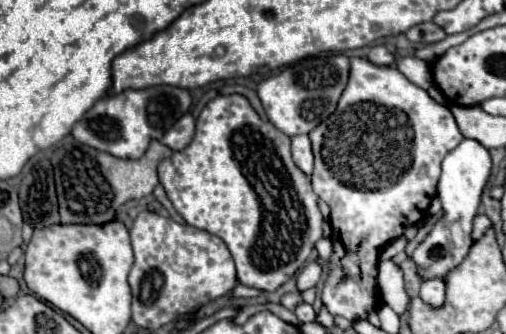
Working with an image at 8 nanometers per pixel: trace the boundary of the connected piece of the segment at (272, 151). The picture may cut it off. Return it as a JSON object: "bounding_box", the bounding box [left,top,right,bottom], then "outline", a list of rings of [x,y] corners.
{"bounding_box":[158,94,322,292],"outline":[[[230,94],[230,96],[218,96],[214,100],[210,100],[204,110],[200,112],[198,120],[196,120],[196,136],[194,140],[188,144],[186,150],[180,150],[180,152],[174,152],[170,158],[162,160],[158,164],[158,178],[160,178],[160,184],[164,186],[170,202],[174,204],[176,212],[194,228],[200,228],[200,230],[206,230],[218,238],[224,240],[224,244],[228,246],[232,258],[234,258],[234,264],[236,264],[236,278],[240,284],[244,286],[250,286],[250,288],[258,288],[262,292],[274,292],[276,288],[280,288],[284,282],[288,282],[296,272],[298,268],[306,262],[306,258],[310,256],[314,244],[322,238],[322,212],[320,212],[320,206],[318,206],[318,194],[314,192],[308,176],[292,162],[292,156],[290,156],[290,138],[284,134],[284,132],[278,132],[278,128],[274,128],[270,122],[264,122],[256,110],[250,106],[250,102],[240,96],[240,94]]]}

